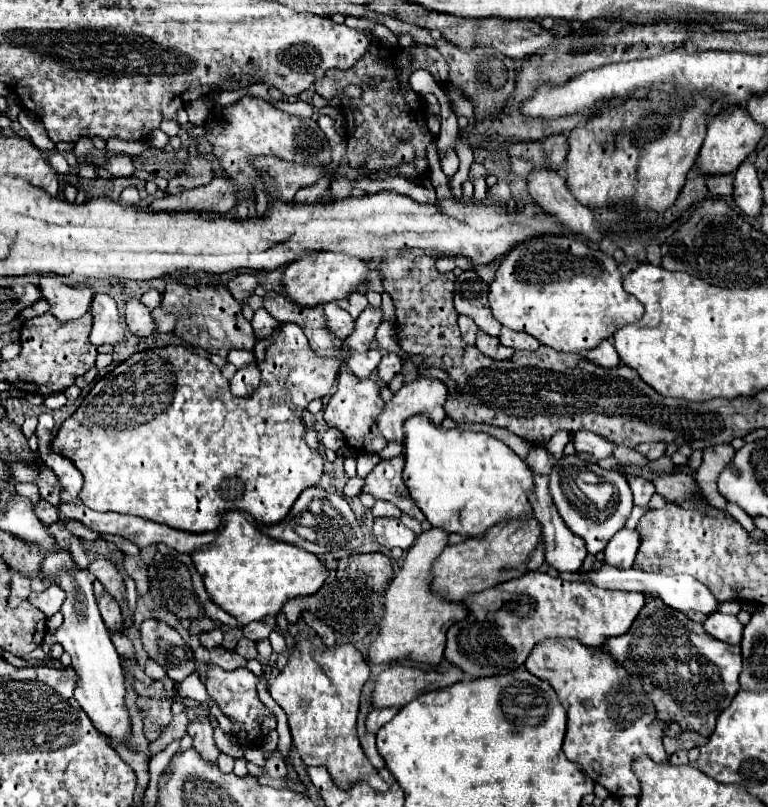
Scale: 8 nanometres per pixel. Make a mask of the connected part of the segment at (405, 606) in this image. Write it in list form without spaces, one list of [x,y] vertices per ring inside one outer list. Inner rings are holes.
[[[433,527],[429,531],[423,531],[415,539],[413,547],[407,551],[399,573],[393,577],[393,581],[385,591],[385,605],[383,605],[385,613],[379,623],[377,637],[369,645],[369,655],[367,655],[367,661],[371,665],[385,665],[399,661],[437,665],[443,659],[445,633],[449,625],[467,615],[461,603],[441,601],[435,595],[431,595],[427,587],[431,563],[433,559],[437,559],[437,555],[443,551],[445,545],[447,545],[447,533]]]

